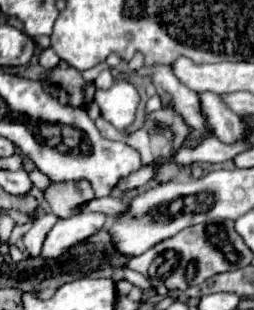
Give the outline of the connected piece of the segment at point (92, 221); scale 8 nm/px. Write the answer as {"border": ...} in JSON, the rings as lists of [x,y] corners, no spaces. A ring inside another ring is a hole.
{"border":[[[78,212],[70,218],[58,218],[44,240],[42,258],[58,258],[84,238],[96,234],[106,220],[106,214],[100,212]]]}

